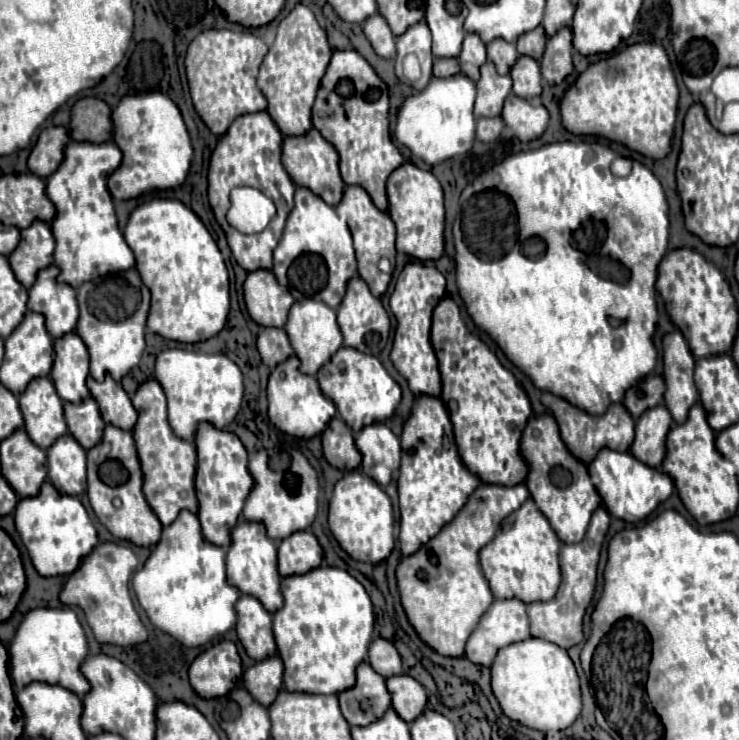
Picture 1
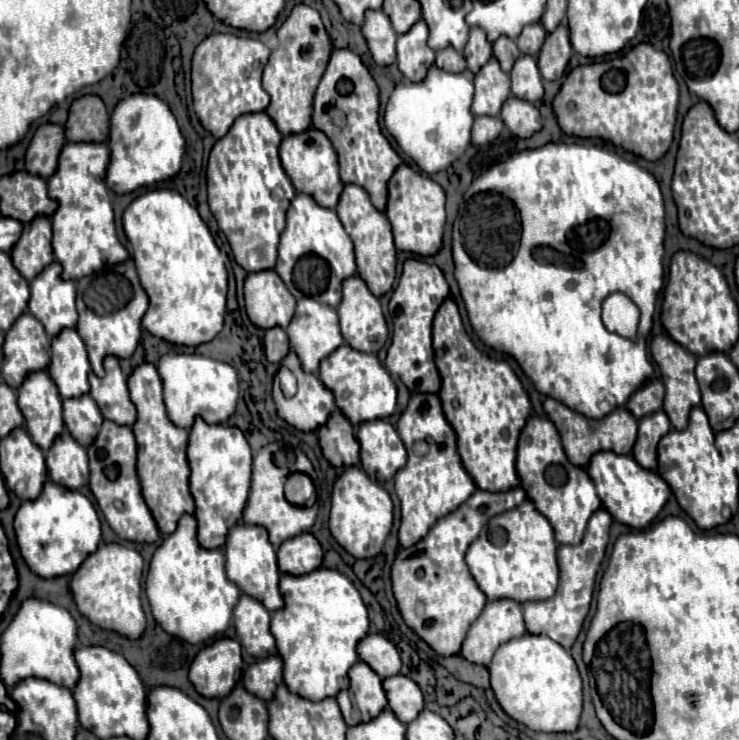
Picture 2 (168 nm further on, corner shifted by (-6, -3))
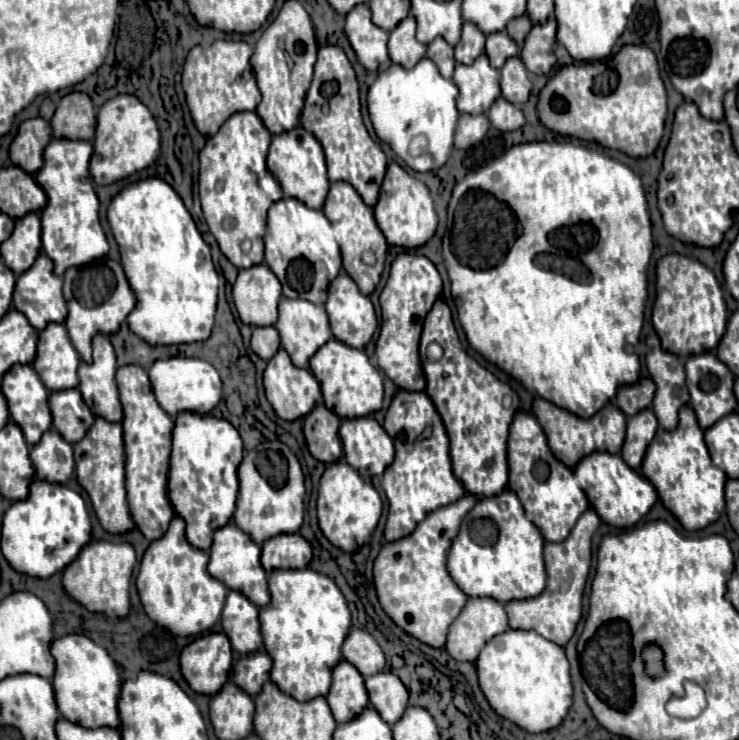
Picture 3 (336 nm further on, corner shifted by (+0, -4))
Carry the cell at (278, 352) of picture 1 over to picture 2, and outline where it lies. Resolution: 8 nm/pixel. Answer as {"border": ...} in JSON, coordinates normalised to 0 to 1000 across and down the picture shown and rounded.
{"border":[[[382,443],[360,446],[357,476],[360,476],[363,489],[368,489],[368,492],[376,492],[376,489],[382,489],[387,484],[387,478],[392,476],[392,462],[390,462],[390,454],[387,454],[387,449]]]}

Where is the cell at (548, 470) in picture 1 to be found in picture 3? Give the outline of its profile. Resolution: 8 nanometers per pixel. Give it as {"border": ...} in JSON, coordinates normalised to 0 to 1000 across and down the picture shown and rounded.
{"border":[[[706,555],[696,561],[687,588],[687,639],[687,658],[701,669],[712,699],[731,715],[733,726],[750,734],[763,731],[777,712],[777,704],[782,704],[782,699],[796,688],[796,677],[777,647],[774,634],[760,628],[744,612],[739,588],[723,561]]]}

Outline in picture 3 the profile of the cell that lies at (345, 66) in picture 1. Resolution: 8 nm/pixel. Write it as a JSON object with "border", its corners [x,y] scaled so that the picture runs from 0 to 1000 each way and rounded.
{"border":[[[436,61],[430,64],[430,82],[425,88],[425,104],[419,120],[414,126],[411,147],[406,155],[406,166],[414,177],[419,177],[436,196],[441,209],[444,242],[447,245],[471,245],[495,277],[506,277],[512,272],[514,250],[522,234],[522,209],[517,201],[501,188],[484,134],[484,109],[479,93],[460,64]]]}

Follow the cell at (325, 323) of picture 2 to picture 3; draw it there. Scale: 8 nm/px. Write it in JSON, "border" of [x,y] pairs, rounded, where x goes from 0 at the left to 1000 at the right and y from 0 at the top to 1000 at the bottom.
{"border":[[[382,401],[379,409],[376,409],[376,434],[371,436],[371,442],[376,445],[379,458],[382,458],[382,469],[392,477],[392,485],[398,488],[398,493],[409,493],[409,496],[417,496],[417,485],[441,461],[449,458],[438,412],[425,412],[414,404],[387,404],[387,401]]]}

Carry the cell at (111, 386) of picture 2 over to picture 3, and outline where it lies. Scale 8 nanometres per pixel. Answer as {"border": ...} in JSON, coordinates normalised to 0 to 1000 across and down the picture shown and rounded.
{"border":[[[130,450],[124,458],[124,491],[108,491],[106,528],[116,547],[127,553],[127,561],[146,569],[165,569],[165,547],[157,523],[157,480],[149,458],[141,450]]]}

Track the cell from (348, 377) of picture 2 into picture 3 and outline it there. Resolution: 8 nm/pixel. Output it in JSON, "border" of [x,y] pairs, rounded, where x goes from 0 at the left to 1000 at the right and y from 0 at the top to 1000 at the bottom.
{"border":[[[447,458],[419,482],[419,499],[433,515],[436,539],[438,539],[441,553],[455,558],[460,566],[495,564],[517,553],[517,534],[520,534],[517,509],[503,496],[493,474],[479,472],[457,458]]]}

